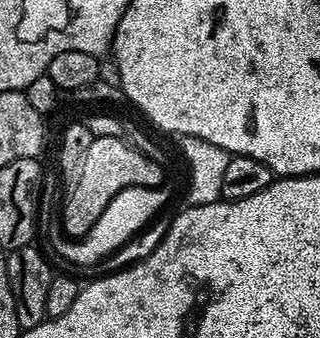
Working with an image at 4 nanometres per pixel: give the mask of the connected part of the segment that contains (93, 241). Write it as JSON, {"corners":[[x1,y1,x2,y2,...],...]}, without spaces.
{"corners":[[166,183,161,187,130,186,121,190,108,203,108,208,100,213,100,221,96,221,96,225,92,225,86,235,71,241,65,234,58,233,54,239,54,247,70,263,94,263,134,236,167,203,169,197,169,184]]}

